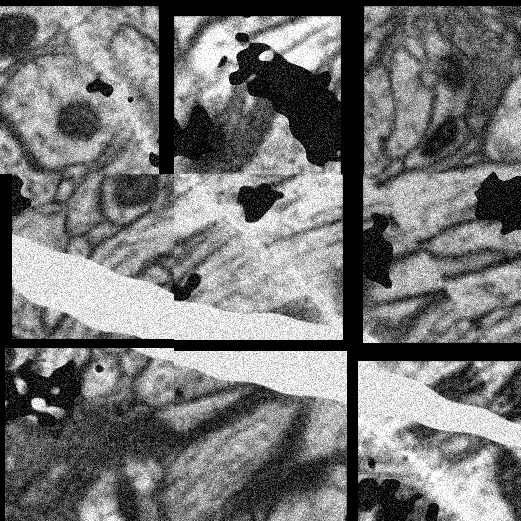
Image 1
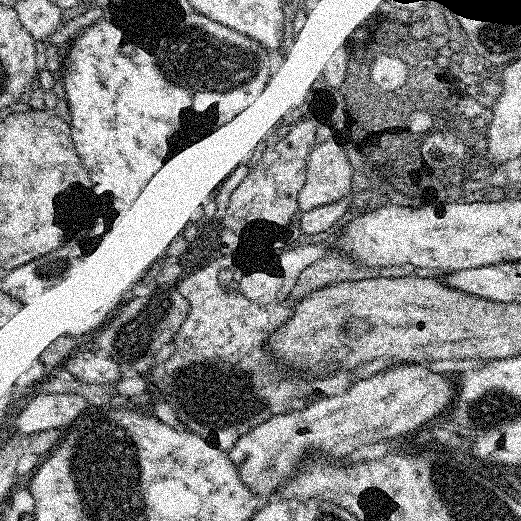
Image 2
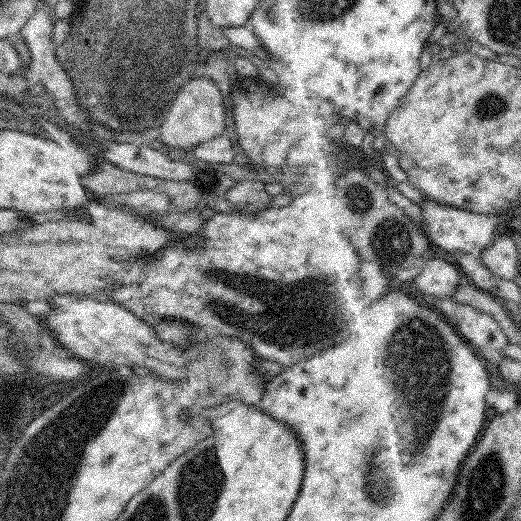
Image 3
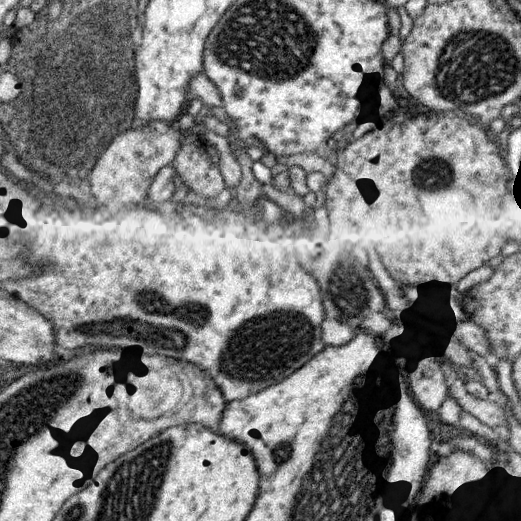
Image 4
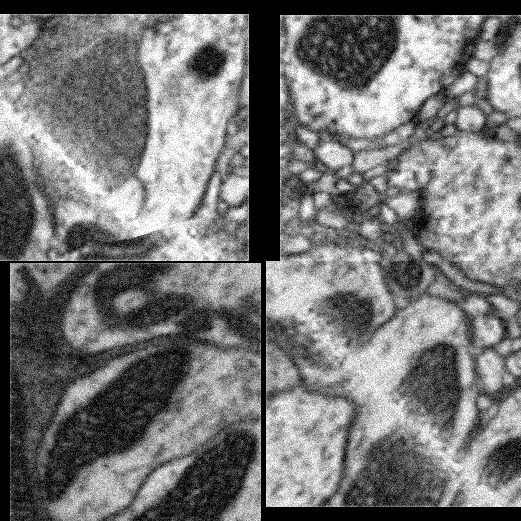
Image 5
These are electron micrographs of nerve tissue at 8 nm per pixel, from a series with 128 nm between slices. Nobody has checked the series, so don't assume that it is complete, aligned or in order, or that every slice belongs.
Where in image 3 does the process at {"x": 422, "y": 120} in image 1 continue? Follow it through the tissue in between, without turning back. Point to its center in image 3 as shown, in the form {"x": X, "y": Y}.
{"x": 197, "y": 115}

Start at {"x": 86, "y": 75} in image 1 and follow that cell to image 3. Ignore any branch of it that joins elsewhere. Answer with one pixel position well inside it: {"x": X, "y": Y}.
{"x": 472, "y": 133}

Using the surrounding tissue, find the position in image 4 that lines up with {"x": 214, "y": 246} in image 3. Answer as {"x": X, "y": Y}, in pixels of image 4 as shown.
{"x": 160, "y": 279}

